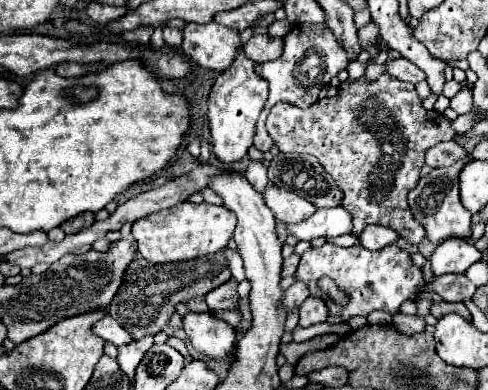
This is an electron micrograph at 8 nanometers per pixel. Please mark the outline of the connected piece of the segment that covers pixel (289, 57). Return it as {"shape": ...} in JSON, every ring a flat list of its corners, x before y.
{"shape":[[314,24,294,26,282,38,282,44,284,44,284,48,282,48,284,52,282,52,280,58,258,64,258,74,262,74,262,78,266,78,268,84,270,84,270,96,266,100,266,106,264,106,262,114,260,114,260,118,258,118,256,136,254,136,254,146,260,152,270,150,270,146,274,144,272,138,268,136,268,132,266,132,264,120,268,116,270,108,276,102,290,102,290,104,294,104,298,108,312,106,312,102,318,100,318,94,324,88,324,84,328,84,340,70,344,70,348,66,348,56,342,50,328,26,314,26]]}

